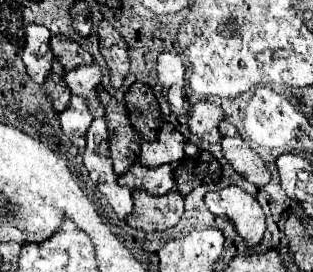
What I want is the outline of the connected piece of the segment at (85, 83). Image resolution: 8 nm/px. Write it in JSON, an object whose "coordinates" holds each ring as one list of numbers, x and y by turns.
{"coordinates":[[89,64,89,66,79,66,79,68,73,68,71,72,65,74,65,82,67,86,71,88,73,94,77,96,85,96,87,98,87,104,89,104,89,112,99,118,105,114,105,108,99,100,99,94,97,94,97,86,101,82,101,68,97,64]]}

